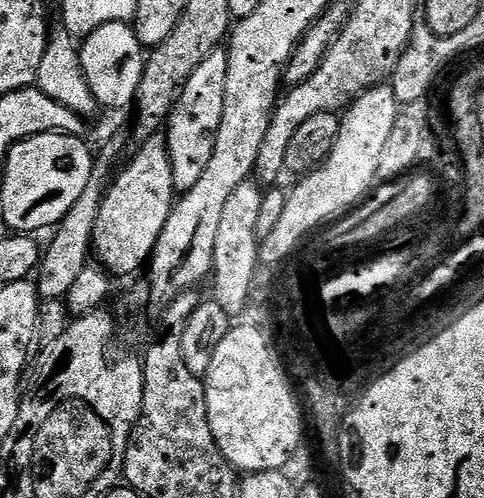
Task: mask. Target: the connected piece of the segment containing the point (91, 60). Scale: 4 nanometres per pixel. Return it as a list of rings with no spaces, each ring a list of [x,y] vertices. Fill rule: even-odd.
[[[128,23],[99,26],[99,30],[84,37],[80,50],[83,74],[98,105],[102,109],[125,107],[128,109],[136,101],[139,78],[143,78],[147,59],[146,49],[141,47],[132,27]]]

